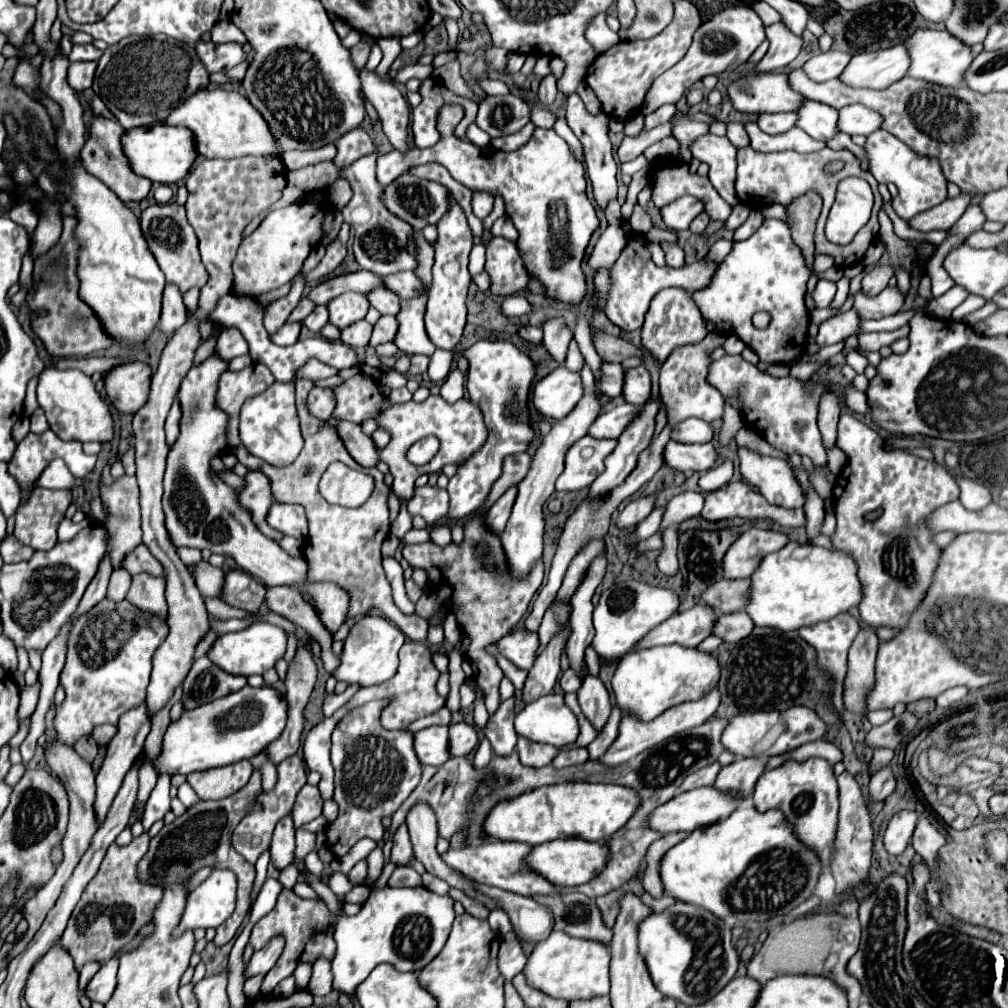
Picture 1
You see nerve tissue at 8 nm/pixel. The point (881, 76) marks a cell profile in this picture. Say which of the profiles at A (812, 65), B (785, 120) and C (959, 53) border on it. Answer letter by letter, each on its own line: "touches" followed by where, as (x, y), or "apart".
A: touches (845, 67)
B: apart
C: touches (908, 57)

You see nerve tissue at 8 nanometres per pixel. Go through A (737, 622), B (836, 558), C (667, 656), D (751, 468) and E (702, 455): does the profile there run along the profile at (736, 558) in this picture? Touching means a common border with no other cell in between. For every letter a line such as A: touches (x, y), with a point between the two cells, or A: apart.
A: apart
B: touches (766, 554)
C: apart
D: apart
E: apart

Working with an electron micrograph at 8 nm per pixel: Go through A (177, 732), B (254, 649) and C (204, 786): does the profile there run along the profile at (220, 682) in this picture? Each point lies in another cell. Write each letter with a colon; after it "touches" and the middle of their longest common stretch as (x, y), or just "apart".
A: touches (217, 699)
B: touches (223, 669)
C: apart

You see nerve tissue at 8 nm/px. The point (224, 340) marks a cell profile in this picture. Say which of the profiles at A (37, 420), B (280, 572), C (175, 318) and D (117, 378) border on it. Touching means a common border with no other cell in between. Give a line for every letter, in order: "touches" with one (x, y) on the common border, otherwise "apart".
A: apart
B: touches (221, 357)
C: apart
D: apart

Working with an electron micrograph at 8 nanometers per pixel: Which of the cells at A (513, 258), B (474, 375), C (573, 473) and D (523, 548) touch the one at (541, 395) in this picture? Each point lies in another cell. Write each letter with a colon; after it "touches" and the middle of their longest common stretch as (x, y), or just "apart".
A: apart
B: touches (529, 394)
C: apart
D: touches (576, 404)

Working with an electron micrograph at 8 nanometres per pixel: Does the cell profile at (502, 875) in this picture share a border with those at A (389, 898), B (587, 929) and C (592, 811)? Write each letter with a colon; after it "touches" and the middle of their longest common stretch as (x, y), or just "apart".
A: apart
B: touches (545, 894)
C: touches (511, 841)

